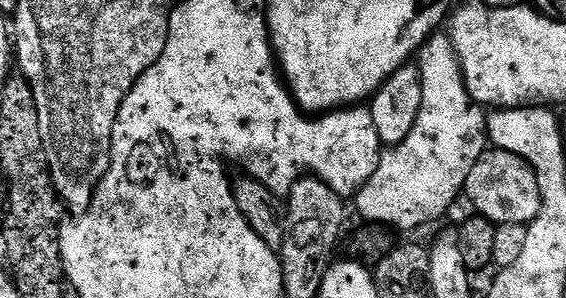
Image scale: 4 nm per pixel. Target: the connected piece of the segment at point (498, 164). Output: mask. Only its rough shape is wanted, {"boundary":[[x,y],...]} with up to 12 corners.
{"boundary":[[498,148],[463,187],[495,226],[529,224],[542,190],[534,171]]}

